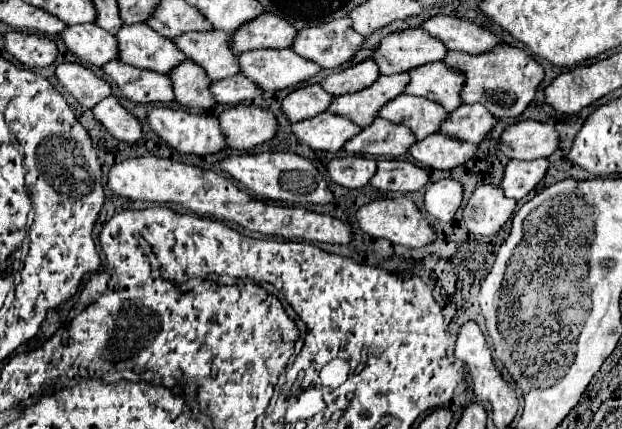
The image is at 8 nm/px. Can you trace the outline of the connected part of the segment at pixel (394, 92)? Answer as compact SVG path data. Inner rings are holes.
M394 74L394 76L378 76L378 82L374 86L368 86L366 90L358 90L358 94L340 94L334 96L334 102L330 102L332 114L350 118L358 126L368 126L382 104L402 94L404 86L408 84L408 74Z

